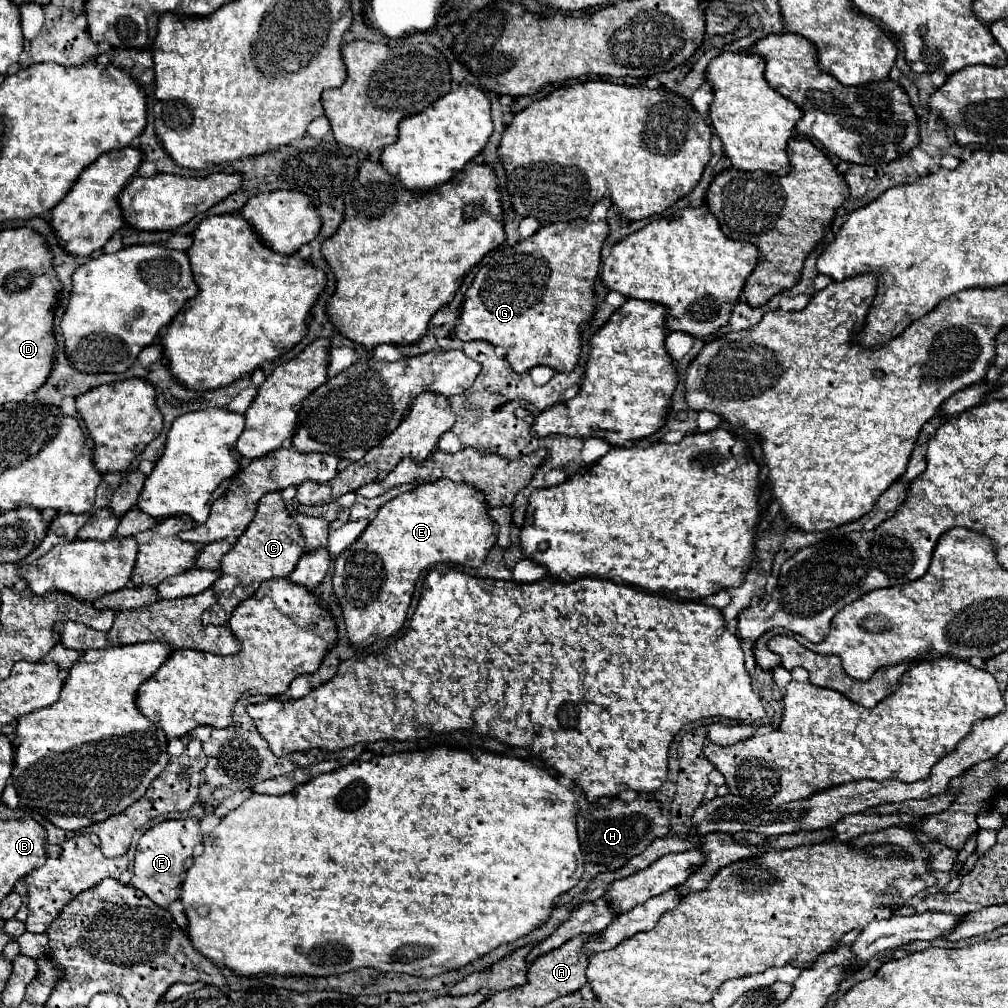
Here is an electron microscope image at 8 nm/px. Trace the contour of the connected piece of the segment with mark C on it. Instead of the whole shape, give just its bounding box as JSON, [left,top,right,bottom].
[203,493,305,625]

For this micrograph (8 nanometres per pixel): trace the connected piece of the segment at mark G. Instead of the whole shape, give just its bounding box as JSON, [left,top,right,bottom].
[455,199,611,373]

